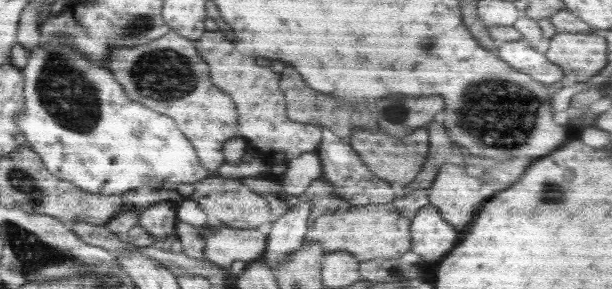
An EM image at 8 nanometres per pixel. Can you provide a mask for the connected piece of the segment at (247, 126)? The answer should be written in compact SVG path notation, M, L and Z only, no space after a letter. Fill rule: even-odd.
M206 30L201 39L195 40L197 53L207 61L211 81L217 89L223 89L237 105L237 135L245 139L245 143L257 151L261 159L268 161L289 162L302 153L317 152L322 139L322 127L307 123L293 123L285 115L285 99L279 89L279 73L273 73L263 65L249 65L243 61L243 55L231 45L231 41L223 39L219 31Z

